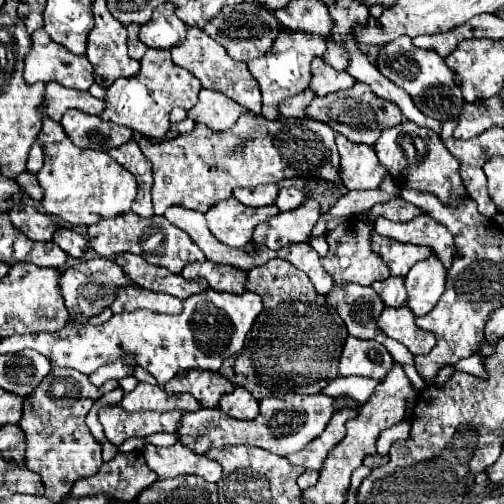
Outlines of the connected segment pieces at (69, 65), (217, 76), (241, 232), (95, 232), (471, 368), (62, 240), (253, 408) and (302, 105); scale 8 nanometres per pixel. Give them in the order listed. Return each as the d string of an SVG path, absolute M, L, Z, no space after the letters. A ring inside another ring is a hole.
M39 28L35 32L37 50L31 50L25 58L25 80L27 84L33 82L61 82L67 88L89 90L93 84L93 70L85 56L71 54L65 46L55 44L51 36Z
M187 28L187 38L179 46L171 48L171 56L173 56L175 64L191 70L201 80L203 88L221 92L223 96L249 108L253 114L261 114L261 92L259 92L259 86L257 86L255 78L251 76L247 64L233 60L227 54L227 50L223 46L219 46L213 38L209 38L201 28Z
M227 198L211 206L205 218L211 234L219 242L225 242L227 246L233 246L233 248L243 248L247 242L251 242L251 234L255 226L275 214L279 214L275 206L251 208L251 206L243 206L235 198Z
M155 216L155 220L121 220L119 226L119 218L113 218L111 222L101 222L101 224L93 224L91 228L87 228L89 234L89 242L93 246L93 250L99 256L105 258L113 258L119 252L133 252L143 256L147 262L155 264L155 266L163 266L175 274L179 274L183 270L185 264L189 262L203 262L205 254L199 250L199 246L195 246L195 242L191 240L191 236L183 230L179 230L177 226L173 226L165 216Z
M475 354L475 356L471 356L471 358L459 360L459 362L455 364L455 368L457 368L457 370L463 370L463 372L469 372L469 374L473 374L473 376L479 376L479 378L483 378L483 374L485 374L485 370L483 370L483 358L481 358L479 354Z
M61 228L61 230L57 230L55 236L53 236L53 242L55 242L63 252L67 252L67 254L73 256L73 258L81 258L81 256L85 254L85 250L87 250L87 240L85 240L81 234L77 234L75 230L71 230L71 228Z
M237 386L231 394L223 394L219 406L223 412L239 420L253 420L259 416L259 402L243 386Z
M307 88L307 90L303 90L301 94L283 100L283 102L279 104L279 118L295 118L295 116L297 116L297 118L305 118L303 110L309 106L309 102L313 100L313 96L315 96L315 92L311 92L311 90Z

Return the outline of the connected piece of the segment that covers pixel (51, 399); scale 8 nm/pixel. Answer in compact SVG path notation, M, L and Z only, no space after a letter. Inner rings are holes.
M53 368L47 378L25 398L23 418L19 426L27 434L27 454L25 466L37 472L45 484L45 496L59 500L71 492L71 486L81 476L91 476L103 464L101 444L93 438L85 426L91 404L103 394L111 392L113 380L107 380L101 386L91 384L89 376L73 368Z

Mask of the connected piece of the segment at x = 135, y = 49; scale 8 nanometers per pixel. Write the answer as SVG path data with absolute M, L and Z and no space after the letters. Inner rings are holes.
M131 24L131 26L127 26L127 32L129 32L129 40L127 40L129 56L131 56L133 60L141 60L141 58L143 58L143 54L147 52L147 46L137 38L139 24Z

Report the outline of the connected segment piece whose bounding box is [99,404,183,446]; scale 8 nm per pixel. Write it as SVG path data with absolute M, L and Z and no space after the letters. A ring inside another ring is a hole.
M119 404L99 408L99 422L103 424L107 440L115 446L121 446L133 436L143 438L153 432L177 432L181 416L181 410L171 410L169 414L155 414L151 410L127 412Z

